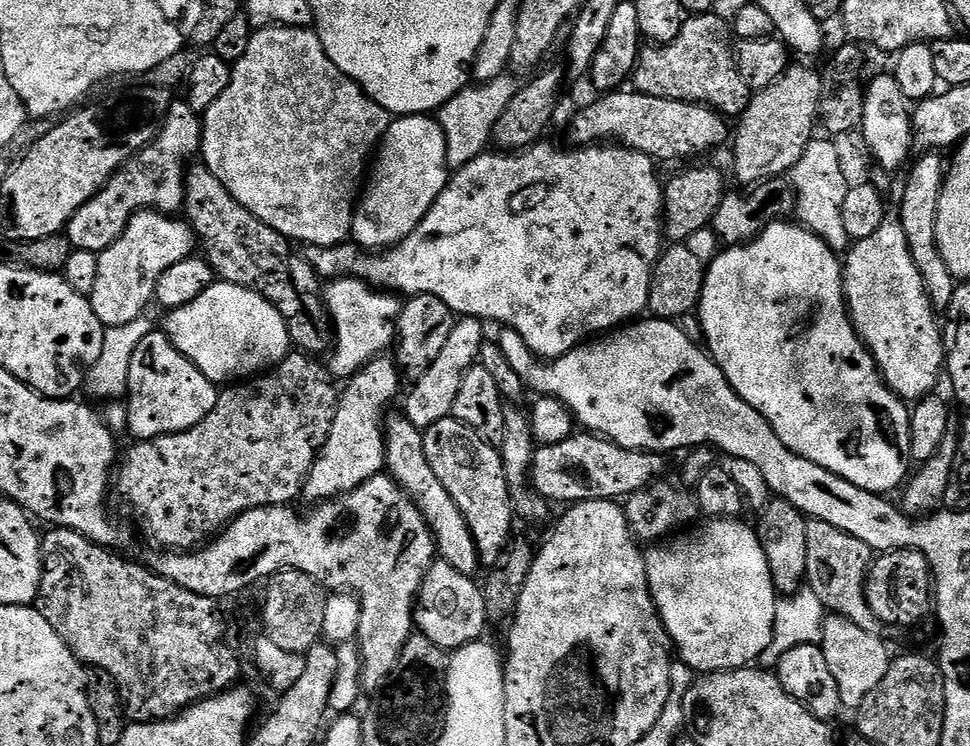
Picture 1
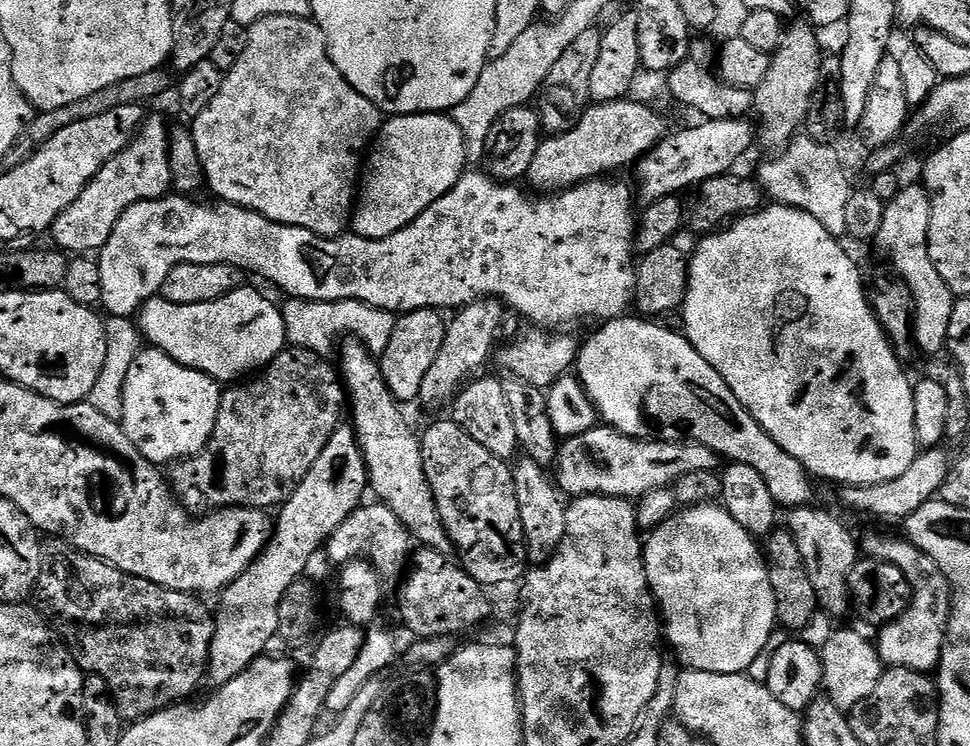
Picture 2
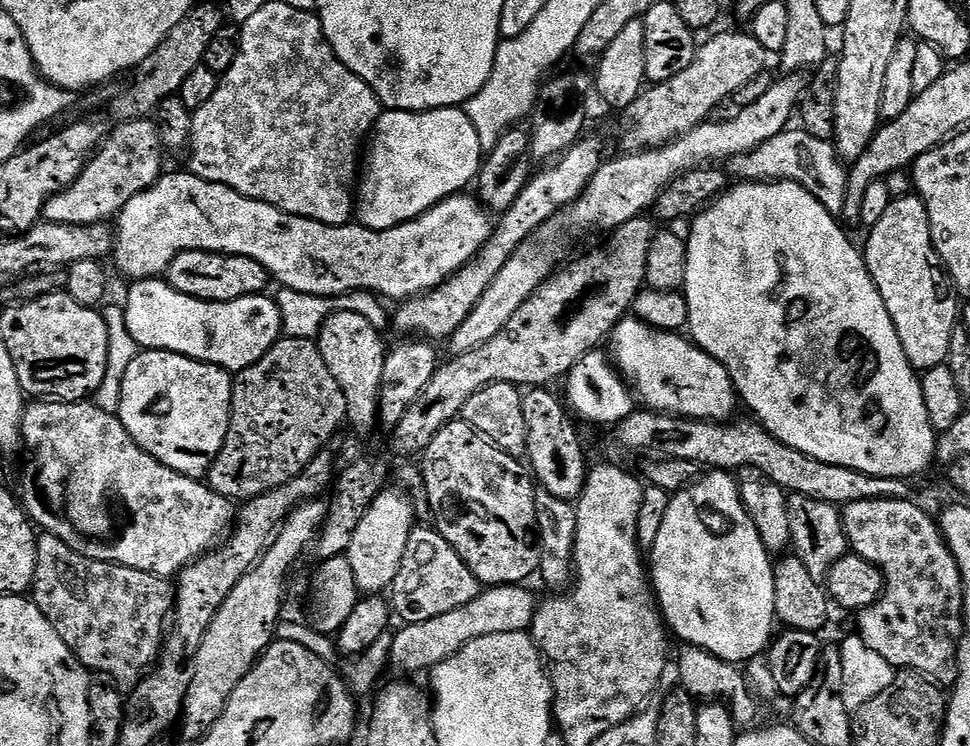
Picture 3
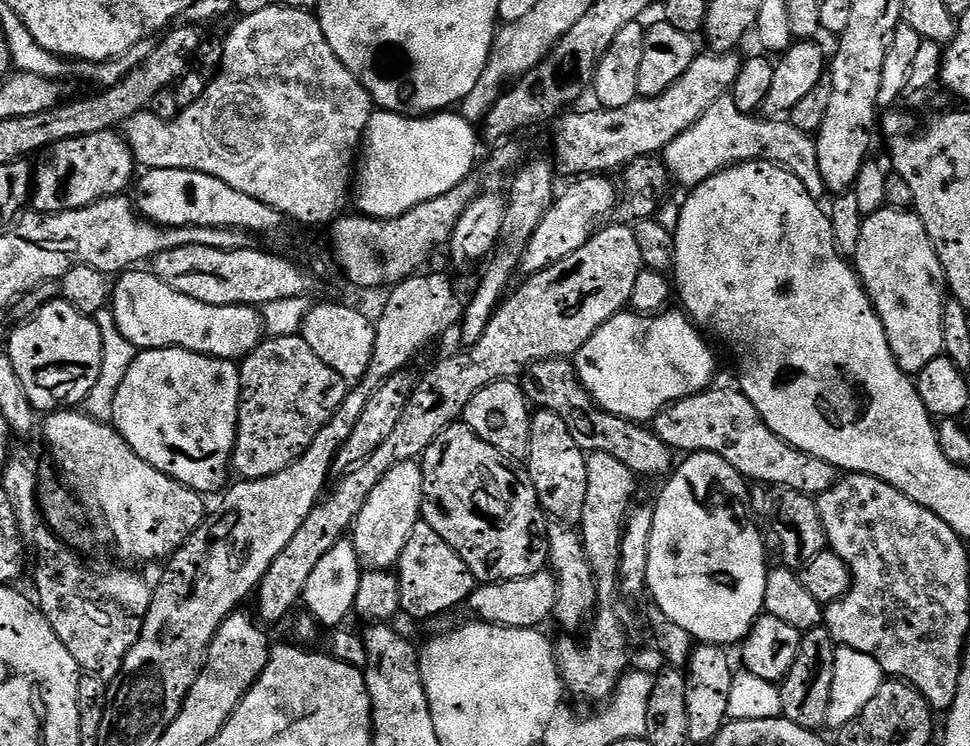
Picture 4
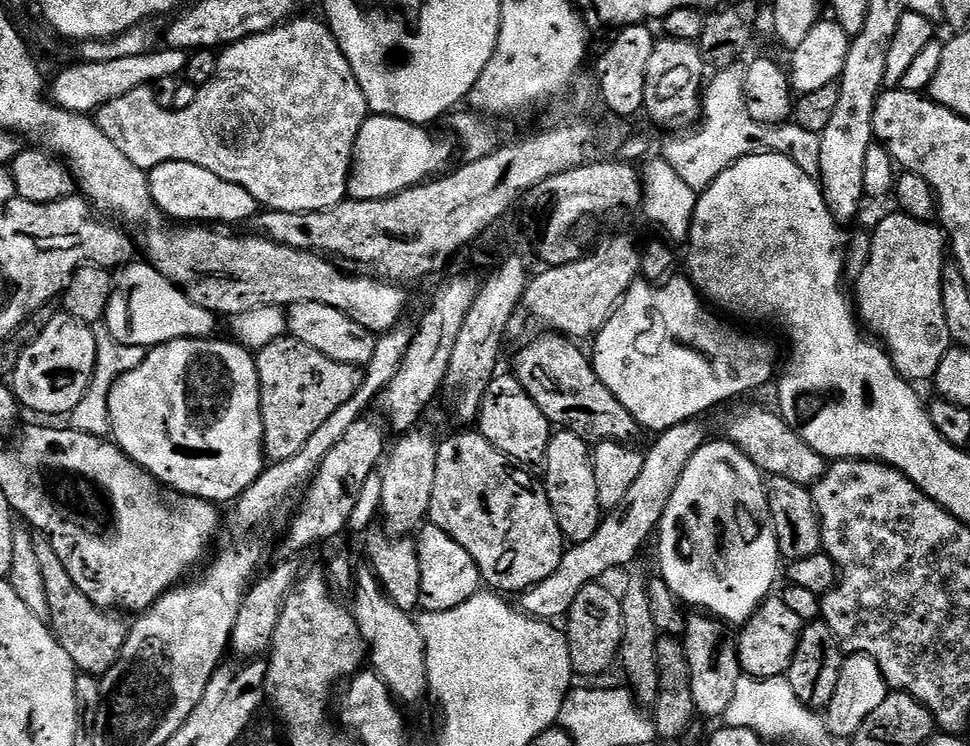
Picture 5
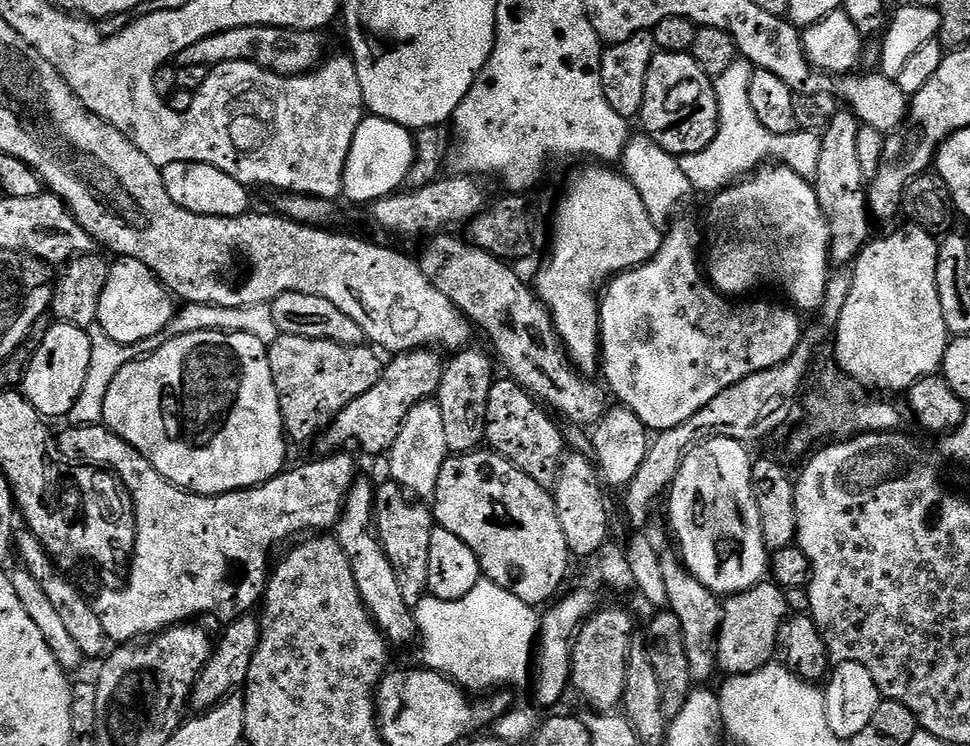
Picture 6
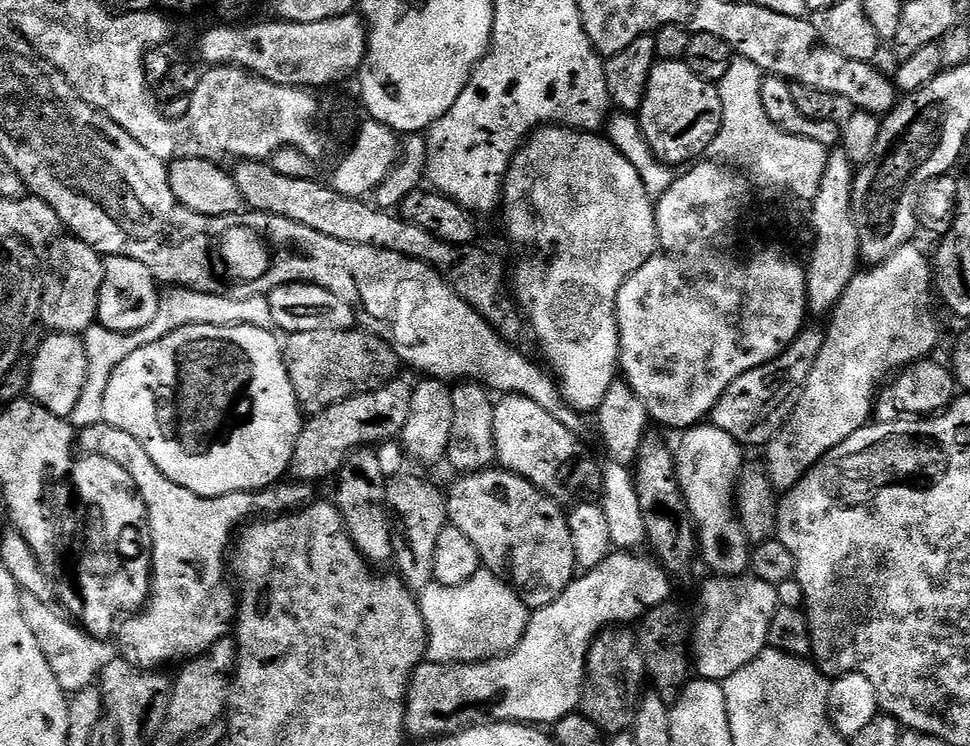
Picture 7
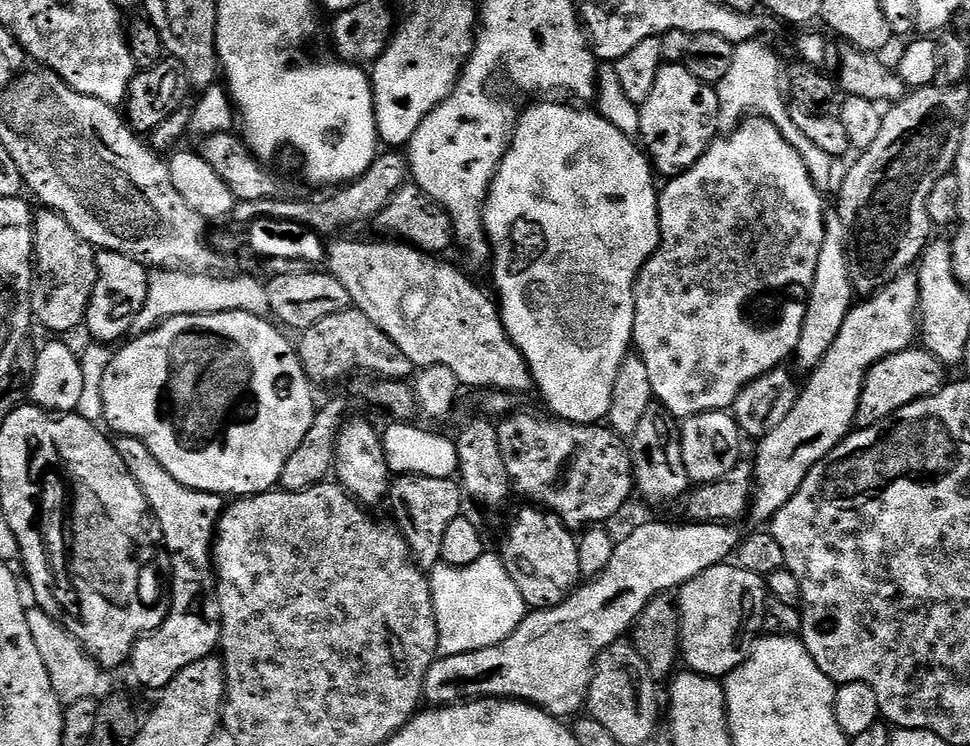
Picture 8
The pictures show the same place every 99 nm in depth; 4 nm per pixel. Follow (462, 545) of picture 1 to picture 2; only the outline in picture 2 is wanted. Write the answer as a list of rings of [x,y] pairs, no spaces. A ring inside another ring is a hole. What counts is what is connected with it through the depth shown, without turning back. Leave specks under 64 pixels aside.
[[[355,338],[345,339],[339,345],[339,356],[338,372],[342,377],[350,412],[352,408],[350,424],[356,429],[356,441],[364,455],[371,495],[376,495],[373,497],[379,503],[394,510],[394,518],[406,526],[409,536],[420,548],[429,548],[451,557],[454,552],[452,539],[446,534],[446,526],[442,526],[430,482],[426,482],[420,436],[408,425],[400,401],[390,394],[382,378],[379,359],[361,340]]]

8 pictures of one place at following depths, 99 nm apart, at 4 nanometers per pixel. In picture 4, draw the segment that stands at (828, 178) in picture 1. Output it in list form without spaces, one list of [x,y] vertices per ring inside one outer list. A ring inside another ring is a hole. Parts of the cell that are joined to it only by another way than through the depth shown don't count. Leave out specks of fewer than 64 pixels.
[[[731,95],[723,96],[702,118],[690,128],[674,138],[670,146],[662,153],[664,165],[668,167],[668,175],[673,181],[678,180],[685,184],[688,190],[697,188],[702,182],[706,182],[714,174],[732,167],[734,164],[744,164],[747,160],[769,160],[771,164],[783,164],[785,168],[792,169],[810,195],[820,198],[825,195],[824,179],[822,178],[822,166],[818,164],[818,150],[816,141],[811,135],[802,130],[798,130],[787,119],[784,118],[764,118],[768,120],[756,120],[755,115],[738,110],[738,106],[732,100]]]

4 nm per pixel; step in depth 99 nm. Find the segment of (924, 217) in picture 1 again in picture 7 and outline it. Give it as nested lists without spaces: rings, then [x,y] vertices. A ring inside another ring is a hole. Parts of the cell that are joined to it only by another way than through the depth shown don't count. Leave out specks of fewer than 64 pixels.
[[[916,247],[900,248],[894,255],[888,256],[886,262],[857,271],[850,286],[846,286],[846,294],[842,294],[842,298],[832,309],[827,321],[829,324],[826,324],[822,354],[818,354],[818,362],[814,362],[814,370],[810,370],[810,378],[802,390],[802,398],[798,398],[794,414],[790,414],[779,434],[766,445],[768,477],[772,479],[772,486],[777,493],[791,492],[796,483],[827,452],[846,442],[850,434],[873,419],[877,395],[889,377],[915,360],[923,360],[935,353],[932,351],[940,340],[940,328],[932,313],[934,268],[929,257],[927,260],[923,250]]]

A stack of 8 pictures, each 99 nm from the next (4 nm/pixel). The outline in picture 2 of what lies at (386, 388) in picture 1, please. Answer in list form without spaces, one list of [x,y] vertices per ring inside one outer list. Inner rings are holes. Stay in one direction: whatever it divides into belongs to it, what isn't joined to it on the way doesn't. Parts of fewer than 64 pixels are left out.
[[[351,426],[336,428],[326,446],[322,446],[322,454],[318,454],[314,466],[306,470],[306,478],[298,482],[288,501],[279,505],[272,535],[256,561],[229,588],[219,593],[220,609],[214,612],[216,625],[212,631],[206,677],[213,689],[238,678],[242,670],[269,651],[268,643],[278,633],[278,606],[282,594],[307,573],[304,571],[315,558],[316,551],[319,548],[321,551],[334,530],[346,522],[353,510],[361,507],[364,492],[366,496],[369,488],[368,471],[356,441],[356,429]]]

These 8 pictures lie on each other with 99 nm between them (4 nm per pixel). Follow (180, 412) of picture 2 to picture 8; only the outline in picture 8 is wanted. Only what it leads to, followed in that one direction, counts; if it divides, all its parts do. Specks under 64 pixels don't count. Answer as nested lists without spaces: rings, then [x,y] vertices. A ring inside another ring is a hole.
[[[223,312],[170,318],[160,323],[154,330],[139,333],[135,337],[137,340],[129,339],[123,345],[125,348],[113,355],[106,370],[106,378],[102,378],[103,423],[109,424],[107,427],[113,433],[116,431],[120,436],[133,436],[141,440],[150,450],[150,454],[154,454],[154,458],[162,462],[162,466],[172,477],[182,482],[182,486],[192,488],[195,492],[213,492],[225,498],[239,498],[273,491],[280,483],[282,466],[286,466],[286,458],[290,458],[290,454],[298,450],[302,438],[306,438],[306,430],[310,430],[318,411],[316,396],[312,393],[314,385],[304,373],[297,345],[293,341],[291,344],[279,330],[281,331],[271,319],[263,316],[255,316],[249,312]]]

